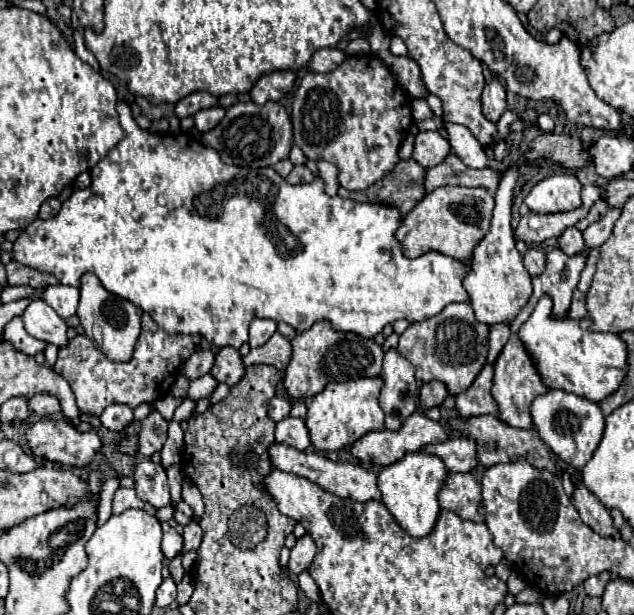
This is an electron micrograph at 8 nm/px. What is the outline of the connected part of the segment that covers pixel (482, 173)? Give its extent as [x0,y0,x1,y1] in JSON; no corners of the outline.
[425,154,503,192]

